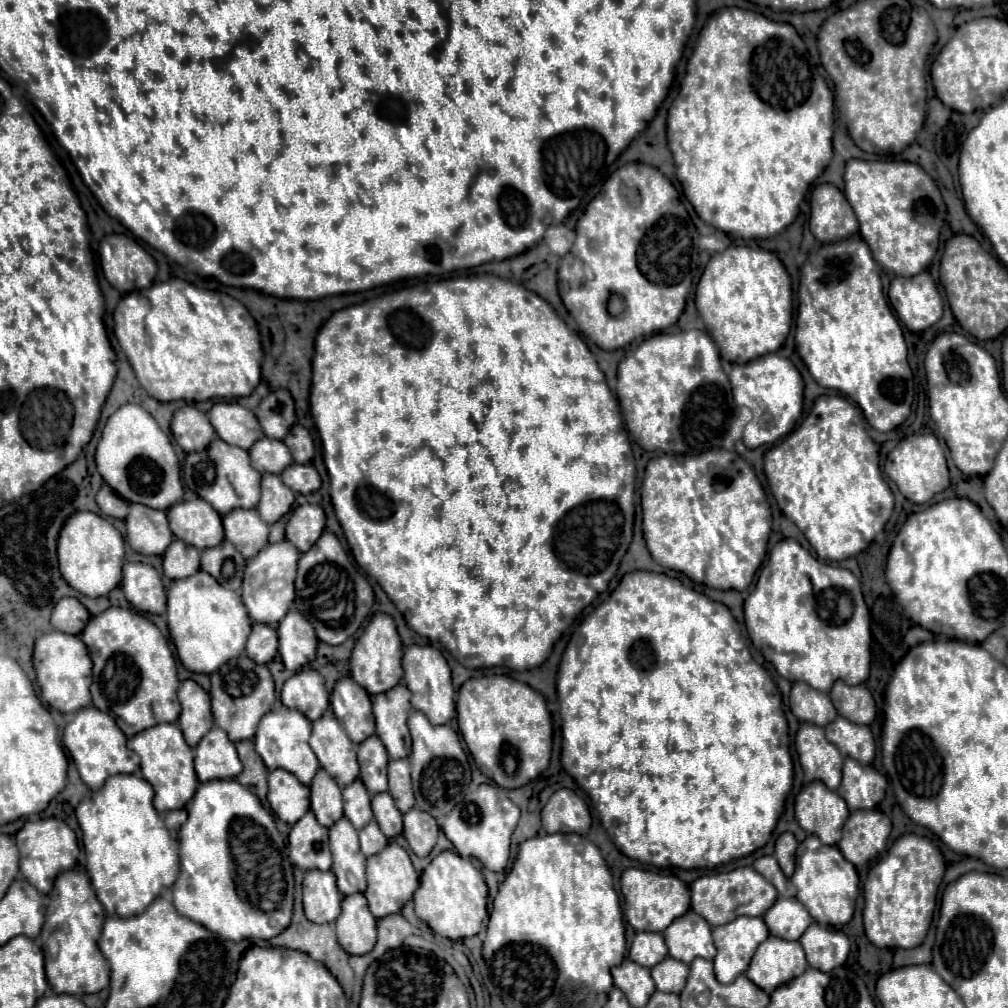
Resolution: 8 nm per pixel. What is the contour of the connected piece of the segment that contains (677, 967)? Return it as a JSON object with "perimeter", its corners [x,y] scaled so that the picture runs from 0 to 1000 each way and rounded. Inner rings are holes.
{"perimeter":[[[661,948],[645,964],[647,964],[651,980],[655,984],[671,984],[671,986],[675,986],[679,976],[681,976],[681,970],[683,970],[683,956]]]}

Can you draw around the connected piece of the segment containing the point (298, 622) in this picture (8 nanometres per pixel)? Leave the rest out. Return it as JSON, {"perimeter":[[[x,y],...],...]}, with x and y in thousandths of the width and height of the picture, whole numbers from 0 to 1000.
{"perimeter":[[[288,605],[282,615],[274,621],[276,627],[276,649],[280,651],[282,661],[288,667],[298,665],[300,661],[308,659],[313,651],[315,633],[312,629],[310,619],[298,611],[298,607]]]}

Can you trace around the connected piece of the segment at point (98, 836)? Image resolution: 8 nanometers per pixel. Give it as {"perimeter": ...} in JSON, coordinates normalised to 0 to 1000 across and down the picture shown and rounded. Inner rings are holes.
{"perimeter":[[[119,768],[119,770],[109,770],[99,784],[85,788],[74,803],[81,825],[83,845],[85,845],[85,861],[91,879],[95,883],[95,889],[101,895],[105,907],[127,911],[143,905],[143,901],[155,889],[159,889],[163,883],[167,883],[173,877],[179,865],[177,845],[171,841],[169,827],[163,819],[161,810],[155,806],[151,798],[151,790],[153,790],[153,782],[147,778],[147,774],[143,774],[137,768]]]}

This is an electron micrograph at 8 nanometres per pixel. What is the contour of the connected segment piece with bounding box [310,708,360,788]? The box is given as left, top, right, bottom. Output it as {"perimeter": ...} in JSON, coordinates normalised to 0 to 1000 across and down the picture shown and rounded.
{"perimeter":[[[325,702],[319,712],[310,716],[308,740],[317,756],[317,760],[337,778],[337,782],[349,778],[355,772],[353,740],[345,734],[341,722]]]}

